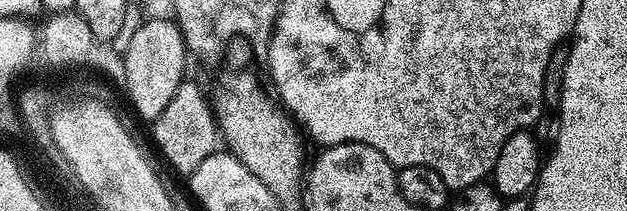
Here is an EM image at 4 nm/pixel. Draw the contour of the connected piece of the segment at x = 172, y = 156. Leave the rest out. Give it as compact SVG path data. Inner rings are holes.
M185 81L173 93L169 105L161 109L161 113L153 121L155 127L155 143L161 154L167 158L167 163L175 171L180 171L183 177L189 177L205 161L205 157L214 155L220 142L219 125L215 121L215 112L210 98L203 96L203 91L197 84Z

